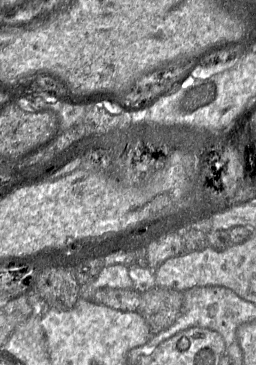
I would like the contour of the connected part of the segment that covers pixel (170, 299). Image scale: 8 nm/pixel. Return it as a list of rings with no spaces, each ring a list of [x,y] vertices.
[[[155,286],[141,293],[137,312],[144,317],[153,335],[168,329],[177,320],[183,303],[183,292]]]

